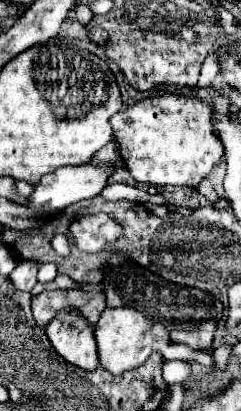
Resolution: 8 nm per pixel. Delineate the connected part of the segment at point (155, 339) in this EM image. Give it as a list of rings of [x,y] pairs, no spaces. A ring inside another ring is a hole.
[[[105,308],[101,318],[95,326],[95,340],[97,340],[97,354],[99,362],[111,374],[123,374],[131,368],[141,366],[153,352],[165,354],[165,360],[183,360],[183,362],[197,362],[204,366],[213,365],[211,351],[191,350],[185,344],[177,344],[169,338],[169,330],[155,320],[145,318],[141,312],[133,308]]]

